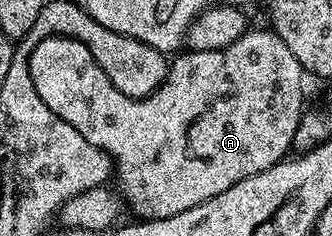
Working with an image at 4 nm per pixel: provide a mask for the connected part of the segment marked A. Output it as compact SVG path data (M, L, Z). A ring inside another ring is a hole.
M258 28L255 32L254 29L247 30L243 36L236 38L236 42L232 42L232 46L224 46L224 50L200 50L199 52L186 50L175 55L169 61L166 69L165 82L151 96L145 96L139 100L128 94L120 94L120 90L116 90L116 86L112 86L108 74L104 74L104 70L100 70L96 58L92 58L92 50L88 50L88 46L84 46L84 42L73 40L70 36L46 36L44 42L40 42L36 59L32 64L34 85L40 98L48 106L48 110L52 110L52 114L56 114L64 122L68 122L68 126L80 130L80 134L84 134L84 138L89 144L110 155L112 172L116 180L118 176L117 191L128 205L129 211L131 208L135 212L135 217L144 220L168 218L172 214L192 210L192 206L200 206L200 202L208 202L208 198L228 190L228 186L232 186L244 178L252 178L252 174L260 174L260 170L268 170L272 166L276 166L282 160L287 159L288 153L293 149L296 126L301 122L304 111L304 105L302 105L304 73L300 62L296 62L292 50L288 50L288 46L284 46L284 42L280 42L280 38L273 30L263 28Z

